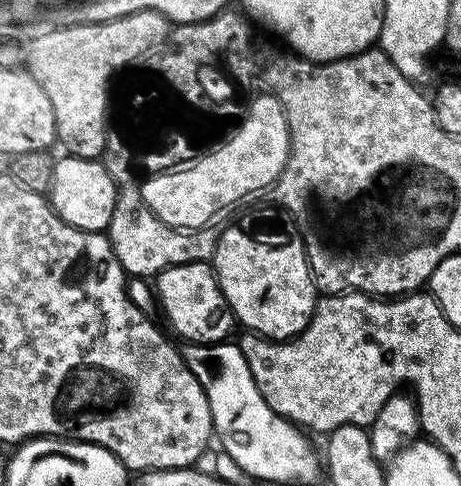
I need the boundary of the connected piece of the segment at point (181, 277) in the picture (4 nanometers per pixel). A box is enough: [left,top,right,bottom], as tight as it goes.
[153,261,237,345]

